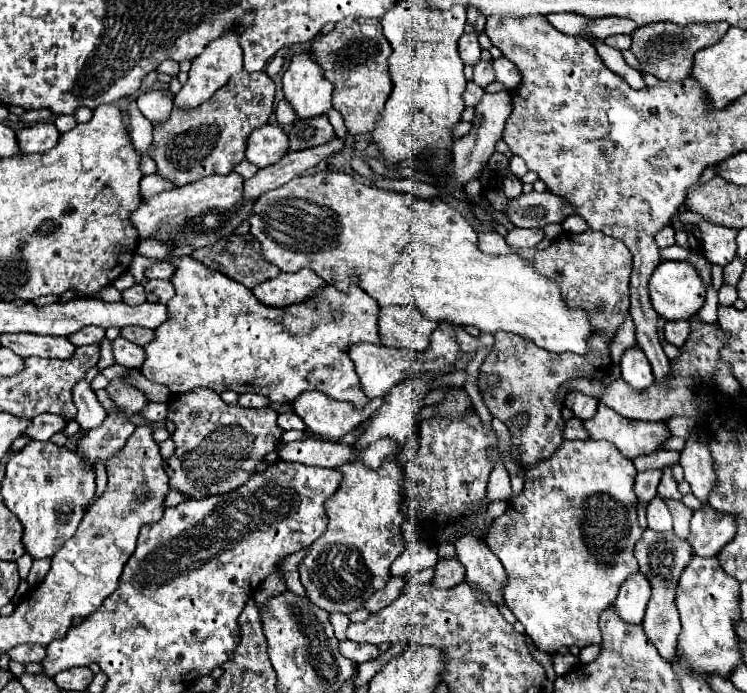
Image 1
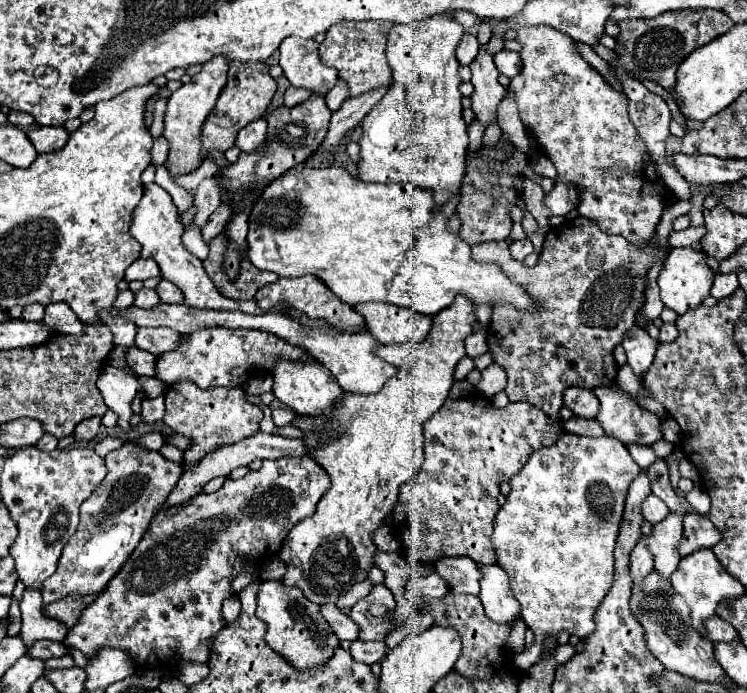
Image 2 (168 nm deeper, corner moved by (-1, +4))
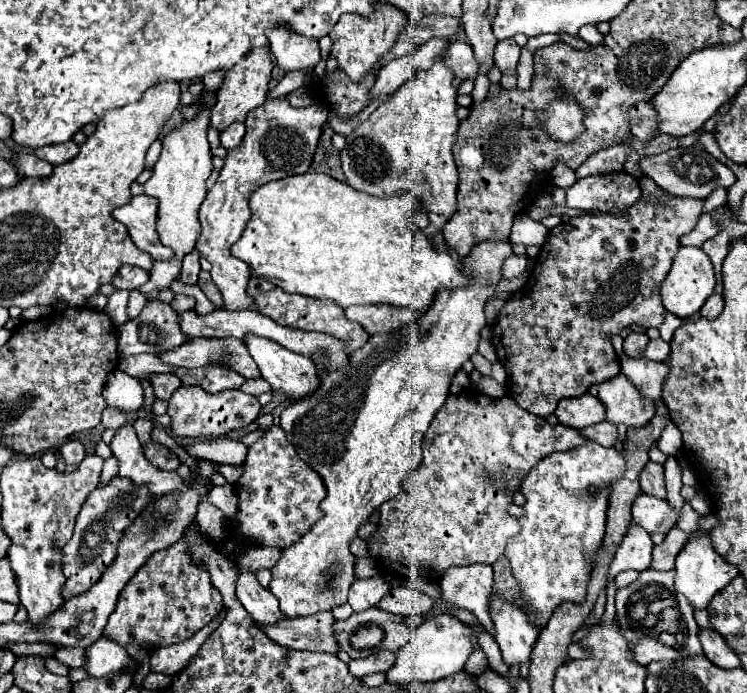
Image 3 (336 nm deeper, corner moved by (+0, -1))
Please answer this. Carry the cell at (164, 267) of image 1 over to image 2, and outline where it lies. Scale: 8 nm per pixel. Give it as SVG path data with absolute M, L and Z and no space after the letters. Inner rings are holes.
M136 260L128 270L126 270L126 280L132 282L132 280L148 280L148 278L156 278L160 276L160 268L154 260Z

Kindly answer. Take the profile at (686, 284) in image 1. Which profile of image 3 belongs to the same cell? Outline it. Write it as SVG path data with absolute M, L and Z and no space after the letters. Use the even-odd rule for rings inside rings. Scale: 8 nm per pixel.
M679 247L679 253L673 259L671 271L667 273L661 287L665 309L681 319L687 319L703 307L703 303L709 299L713 289L715 289L715 273L705 251L701 251L699 247Z

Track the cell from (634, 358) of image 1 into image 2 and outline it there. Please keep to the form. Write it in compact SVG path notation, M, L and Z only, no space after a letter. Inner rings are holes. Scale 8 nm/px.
M634 326L630 332L626 332L622 346L628 356L628 366L634 370L636 376L644 376L650 364L654 362L658 342L652 340L646 330L642 330L640 326Z

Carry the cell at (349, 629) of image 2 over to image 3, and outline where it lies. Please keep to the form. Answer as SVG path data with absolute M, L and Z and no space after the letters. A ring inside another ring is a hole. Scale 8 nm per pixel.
M321 611L305 619L279 619L273 625L257 623L273 643L295 649L295 651L317 651L317 653L337 653L337 643L333 643L333 615Z

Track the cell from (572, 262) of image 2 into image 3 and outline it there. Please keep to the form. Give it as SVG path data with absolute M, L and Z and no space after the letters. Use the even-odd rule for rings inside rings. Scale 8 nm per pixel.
M641 177L639 183L641 199L625 213L585 213L571 217L567 223L551 229L547 241L541 245L535 269L523 289L527 305L503 305L497 323L493 325L491 343L509 375L509 395L517 401L519 407L533 415L547 417L555 411L561 399L583 395L591 385L619 375L619 361L607 335L617 335L623 327L629 325L643 325L645 329L659 327L665 319L667 309L663 307L659 295L661 283L671 269L673 257L677 255L679 237L697 225L703 213L703 199L669 195L645 177ZM605 241L613 243L615 253L607 253L603 249Z

